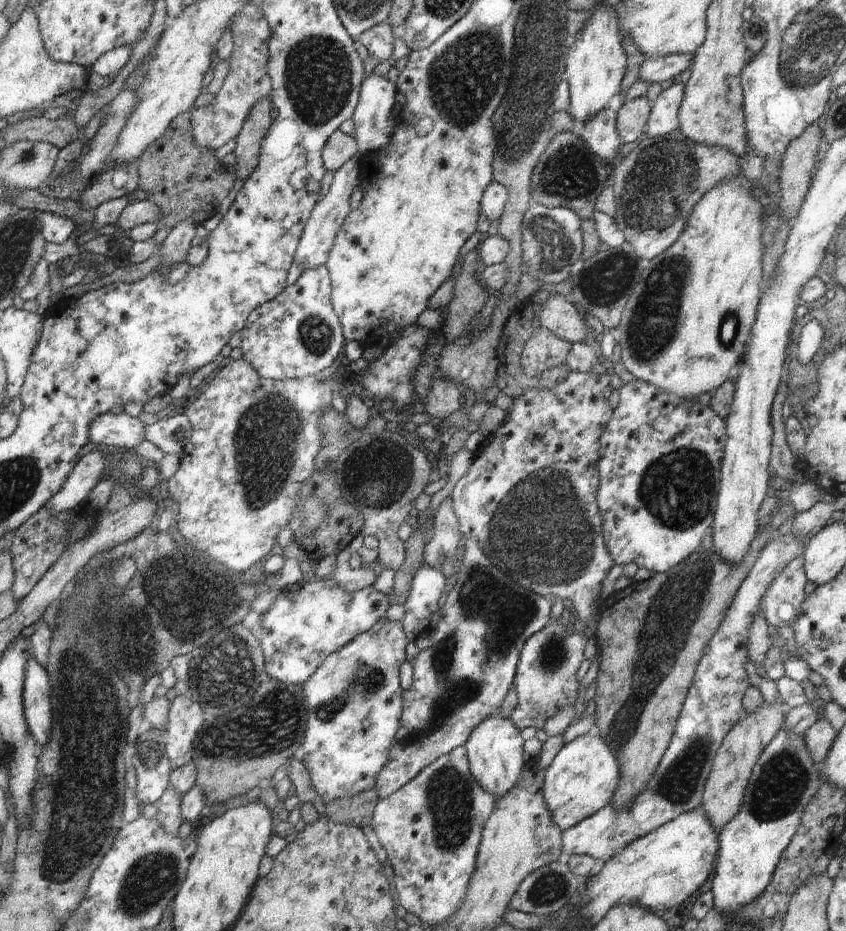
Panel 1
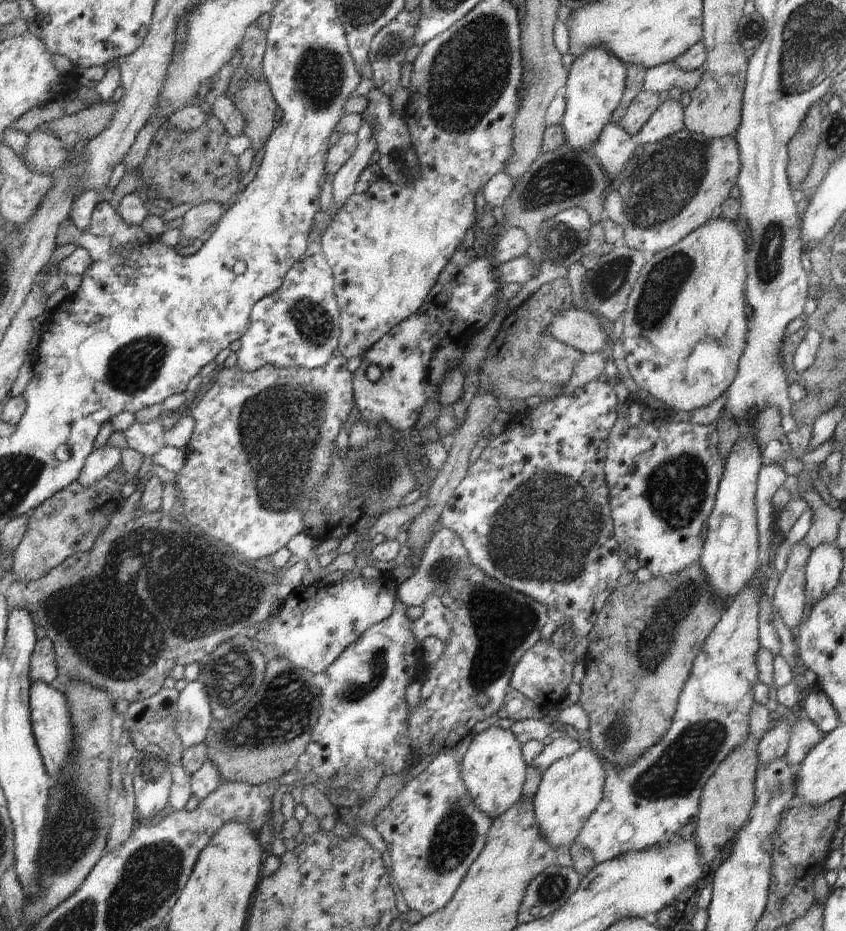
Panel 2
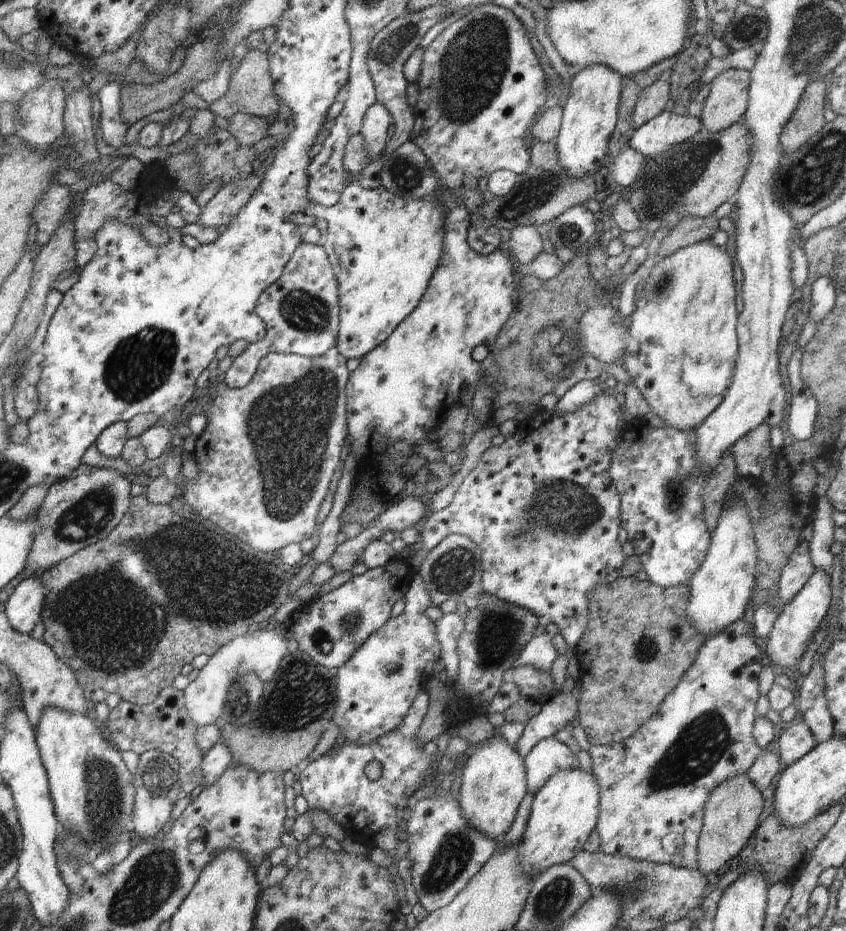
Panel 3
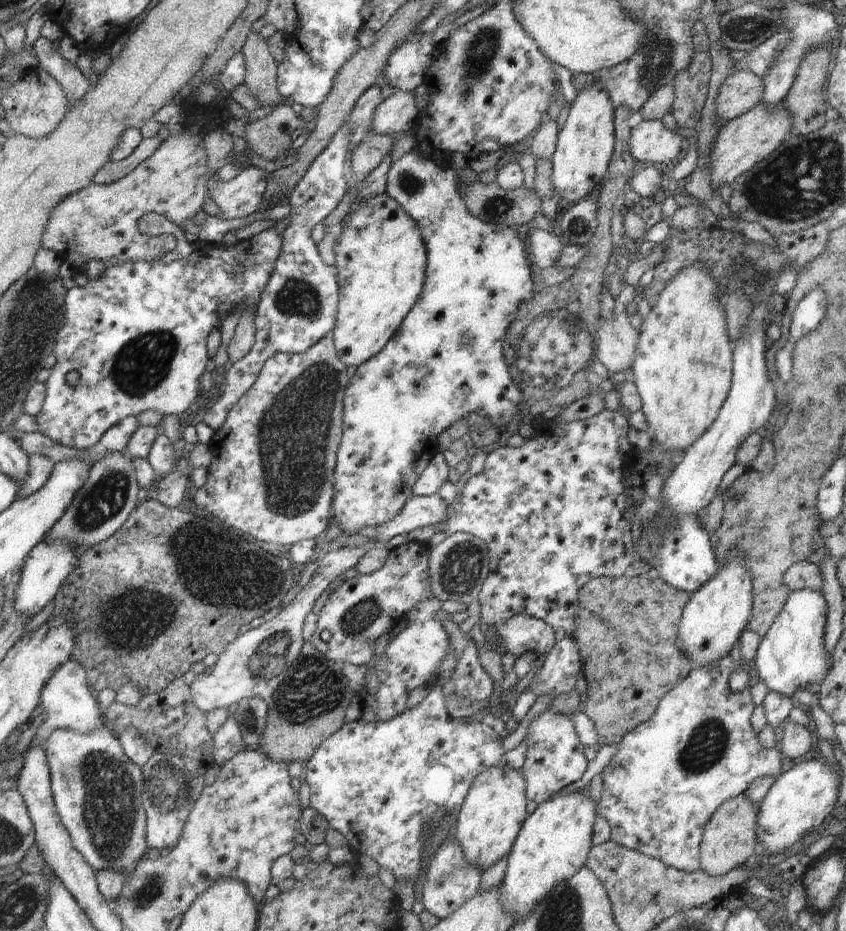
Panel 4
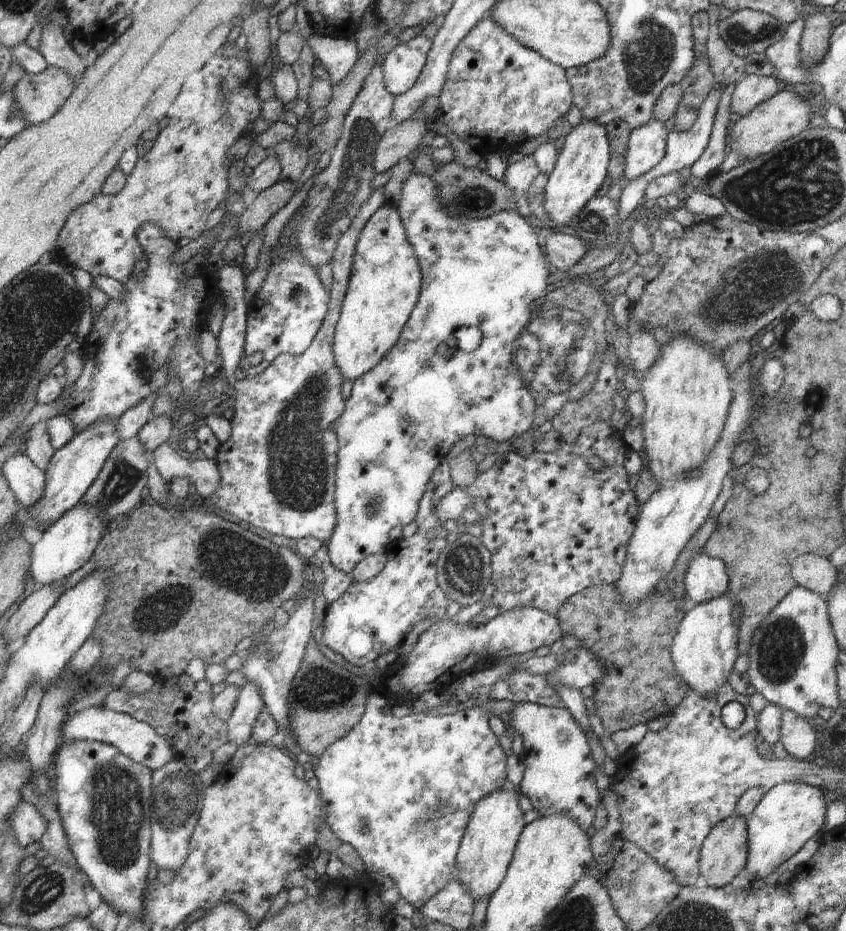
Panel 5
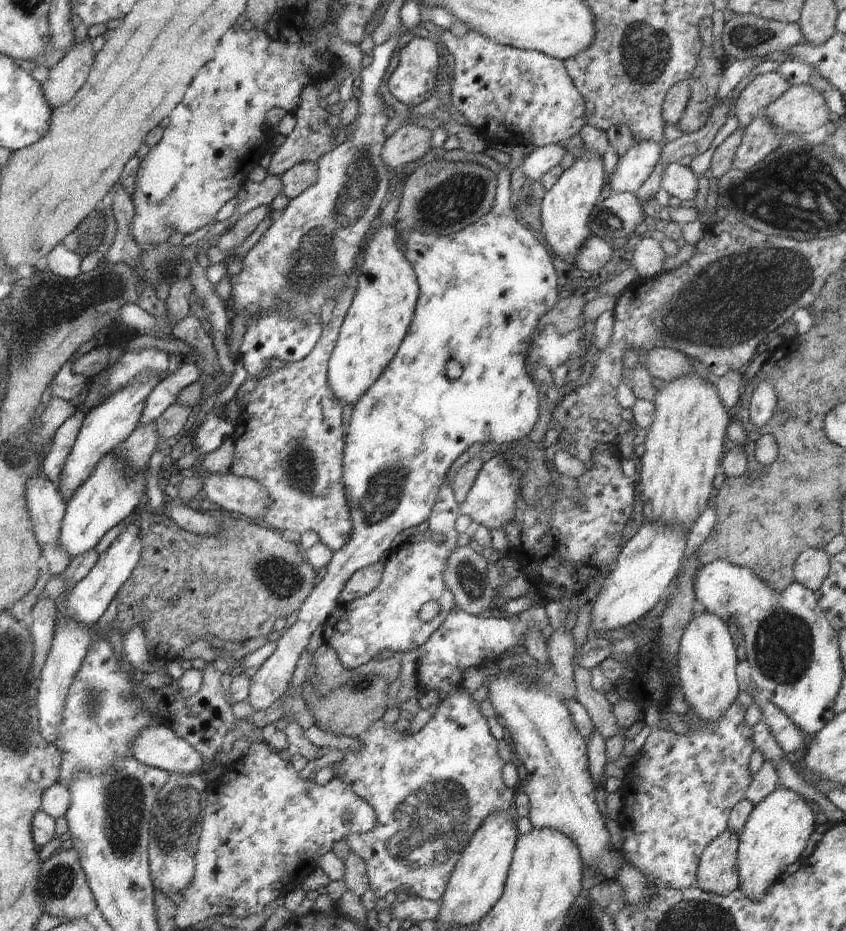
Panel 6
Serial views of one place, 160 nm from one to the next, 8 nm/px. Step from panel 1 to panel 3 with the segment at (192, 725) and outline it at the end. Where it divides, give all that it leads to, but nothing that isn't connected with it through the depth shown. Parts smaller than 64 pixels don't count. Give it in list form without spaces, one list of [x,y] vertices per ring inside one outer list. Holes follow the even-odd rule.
[[[278,624],[270,628],[261,627],[253,633],[246,632],[221,646],[199,670],[196,680],[189,682],[187,688],[183,690],[186,710],[197,728],[215,724],[222,718],[226,697],[232,683],[238,677],[254,673],[265,684],[274,676],[280,661],[288,653],[288,639],[285,638]]]

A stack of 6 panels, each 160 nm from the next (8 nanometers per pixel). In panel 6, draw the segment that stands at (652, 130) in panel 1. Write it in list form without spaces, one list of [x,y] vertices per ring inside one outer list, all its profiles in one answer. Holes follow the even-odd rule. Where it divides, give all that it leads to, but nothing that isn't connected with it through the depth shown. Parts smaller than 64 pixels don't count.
[[[638,140],[619,158],[616,170],[610,175],[613,193],[636,193],[652,174],[661,158],[660,144],[654,140]]]

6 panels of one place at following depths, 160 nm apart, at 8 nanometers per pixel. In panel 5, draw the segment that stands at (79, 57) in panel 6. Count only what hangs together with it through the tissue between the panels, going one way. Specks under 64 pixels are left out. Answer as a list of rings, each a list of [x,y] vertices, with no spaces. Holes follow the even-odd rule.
[[[48,66],[41,74],[25,73],[12,88],[14,104],[28,127],[47,122],[64,106],[75,88],[74,80],[60,68]]]

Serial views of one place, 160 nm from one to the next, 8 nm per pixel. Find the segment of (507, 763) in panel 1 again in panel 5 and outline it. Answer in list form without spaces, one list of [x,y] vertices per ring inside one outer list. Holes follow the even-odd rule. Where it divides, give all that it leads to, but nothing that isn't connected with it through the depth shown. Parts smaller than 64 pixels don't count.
[[[510,784],[490,792],[476,802],[474,812],[468,820],[468,826],[460,840],[454,876],[464,886],[468,886],[469,894],[472,894],[474,901],[492,897],[504,881],[514,850],[526,825],[524,812],[519,806],[518,793],[518,788]]]

